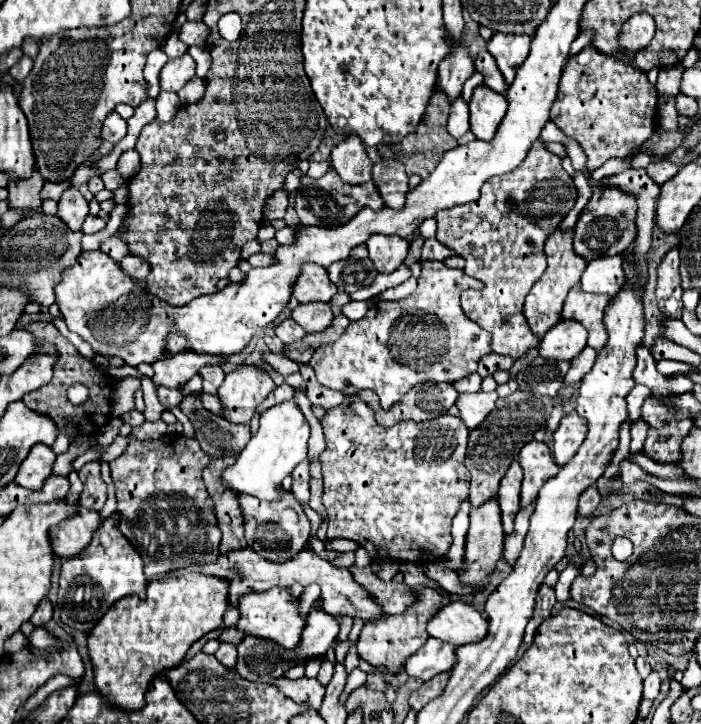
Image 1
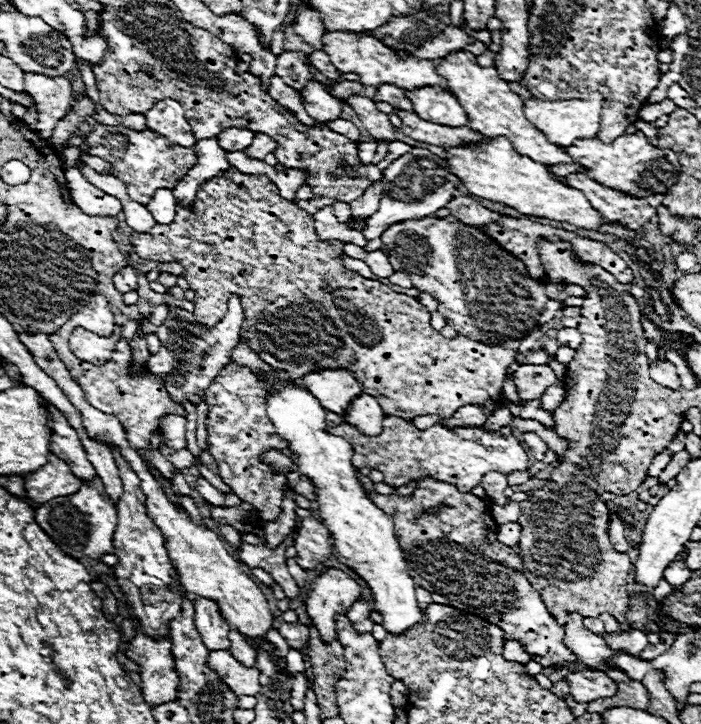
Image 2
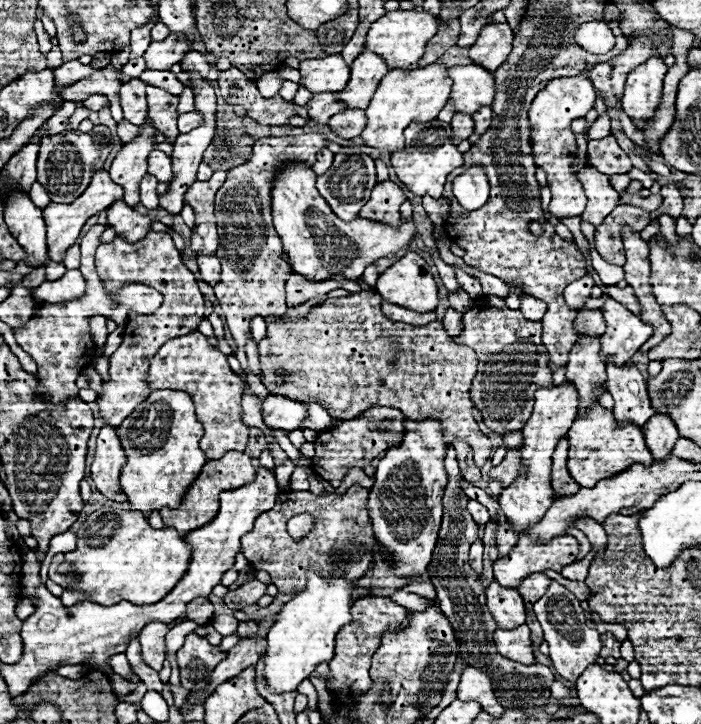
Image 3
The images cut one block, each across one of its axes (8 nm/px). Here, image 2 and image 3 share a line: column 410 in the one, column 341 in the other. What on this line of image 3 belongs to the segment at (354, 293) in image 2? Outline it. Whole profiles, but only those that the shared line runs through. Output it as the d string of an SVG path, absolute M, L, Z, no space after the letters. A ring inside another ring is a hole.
M364 290L354 296L328 298L322 306L312 306L310 312L296 322L266 318L266 324L266 338L260 340L258 354L262 364L262 382L268 392L292 396L292 400L300 402L318 402L328 410L330 416L340 420L352 420L360 412L364 412L364 408L376 404L400 408L408 420L420 422L426 418L434 418L442 422L446 444L454 444L454 440L458 438L470 444L474 450L474 462L478 466L492 458L492 442L478 430L478 424L472 418L472 400L468 394L478 366L476 352L468 346L456 344L446 334L442 322L412 326L390 320L382 312L380 296L376 296L376 292L372 290Z

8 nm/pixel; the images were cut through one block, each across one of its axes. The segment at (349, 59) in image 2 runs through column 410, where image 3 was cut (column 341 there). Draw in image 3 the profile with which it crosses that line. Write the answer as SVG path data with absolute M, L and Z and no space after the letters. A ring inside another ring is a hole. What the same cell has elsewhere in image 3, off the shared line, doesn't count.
M330 54L326 58L310 58L300 62L300 86L308 88L312 94L316 92L338 92L348 84L350 66L344 62L340 54Z

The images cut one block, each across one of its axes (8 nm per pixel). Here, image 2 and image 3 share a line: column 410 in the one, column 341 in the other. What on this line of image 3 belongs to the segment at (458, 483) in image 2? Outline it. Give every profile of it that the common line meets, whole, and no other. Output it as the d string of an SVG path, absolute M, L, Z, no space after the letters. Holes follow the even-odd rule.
M372 406L366 412L362 412L360 418L344 420L340 426L334 426L334 428L322 432L318 436L318 440L314 442L314 446L316 446L316 456L312 458L314 472L320 478L324 478L326 482L330 482L334 488L338 488L350 468L356 468L356 466L364 468L380 452L386 452L392 446L400 446L404 440L404 426L400 426L400 420L390 420L390 422L394 422L394 426L386 424L384 428L380 428L380 422L388 422L388 420L380 420L380 418L404 418L404 414L396 408Z

